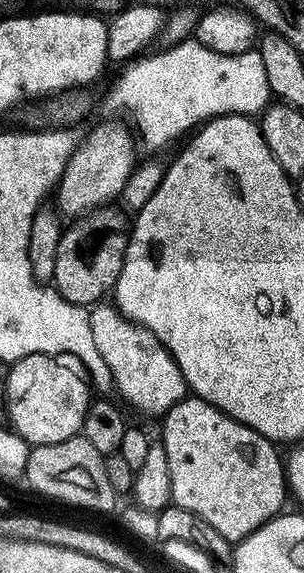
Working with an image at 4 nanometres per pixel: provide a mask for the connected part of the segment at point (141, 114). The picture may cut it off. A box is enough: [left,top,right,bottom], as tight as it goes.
[104,37,273,153]

